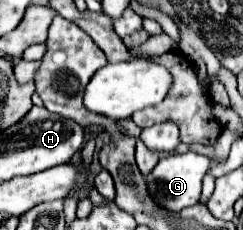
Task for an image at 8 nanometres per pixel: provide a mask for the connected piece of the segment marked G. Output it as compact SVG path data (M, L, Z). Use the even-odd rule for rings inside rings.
M188 151L184 155L172 155L158 161L158 165L152 169L152 173L146 177L148 191L156 199L158 205L166 207L168 211L182 211L184 207L200 203L200 191L202 191L202 177L210 167L210 159L204 155L198 155L194 151Z

